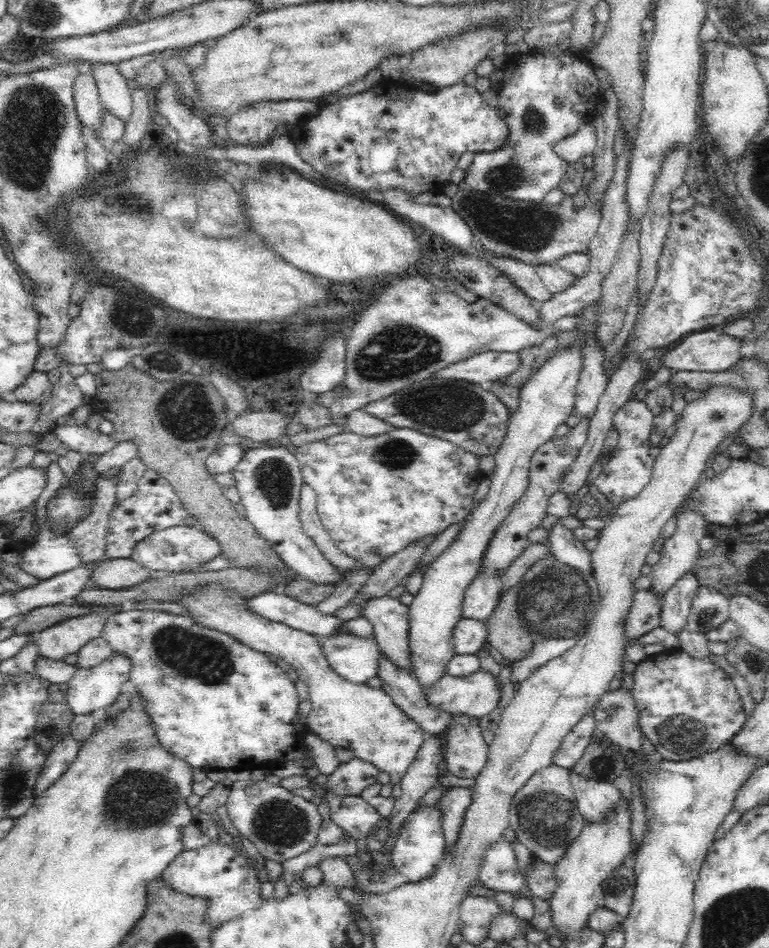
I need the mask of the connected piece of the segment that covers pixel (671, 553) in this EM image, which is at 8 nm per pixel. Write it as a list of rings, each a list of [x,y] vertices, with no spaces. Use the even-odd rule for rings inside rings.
[[[684,510],[678,518],[676,524],[676,532],[670,535],[664,541],[664,549],[661,550],[662,558],[657,563],[651,566],[651,580],[649,590],[651,590],[657,598],[662,600],[664,594],[680,580],[683,576],[690,573],[691,570],[697,566],[697,559],[700,556],[701,549],[698,546],[698,541],[707,536],[708,524],[705,524],[703,516],[693,510]]]

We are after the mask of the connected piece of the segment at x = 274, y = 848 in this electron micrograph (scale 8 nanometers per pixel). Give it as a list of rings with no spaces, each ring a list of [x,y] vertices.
[[[242,780],[232,784],[228,796],[228,817],[242,837],[250,839],[261,856],[283,863],[298,856],[317,843],[323,819],[316,804],[304,800],[286,788],[265,781]]]

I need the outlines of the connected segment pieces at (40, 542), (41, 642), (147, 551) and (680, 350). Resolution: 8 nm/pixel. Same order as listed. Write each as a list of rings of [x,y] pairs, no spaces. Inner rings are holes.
[[[42,528],[35,542],[20,556],[20,568],[40,581],[72,570],[82,562],[74,537],[69,532],[56,535],[48,528]]]
[[[98,613],[86,614],[36,631],[33,636],[39,656],[48,660],[62,660],[69,654],[77,654],[84,644],[102,637],[105,622]]]
[[[186,524],[152,532],[141,540],[133,550],[131,558],[156,575],[200,570],[204,565],[221,556],[220,542],[202,527]]]
[[[704,328],[682,338],[659,363],[671,371],[718,372],[740,362],[738,338],[721,334],[717,328]]]

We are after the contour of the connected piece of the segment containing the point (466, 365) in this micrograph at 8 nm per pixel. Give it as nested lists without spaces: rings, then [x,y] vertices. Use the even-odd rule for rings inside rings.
[[[480,352],[435,370],[429,378],[438,380],[465,380],[472,384],[486,385],[488,382],[505,377],[519,365],[514,352]]]

